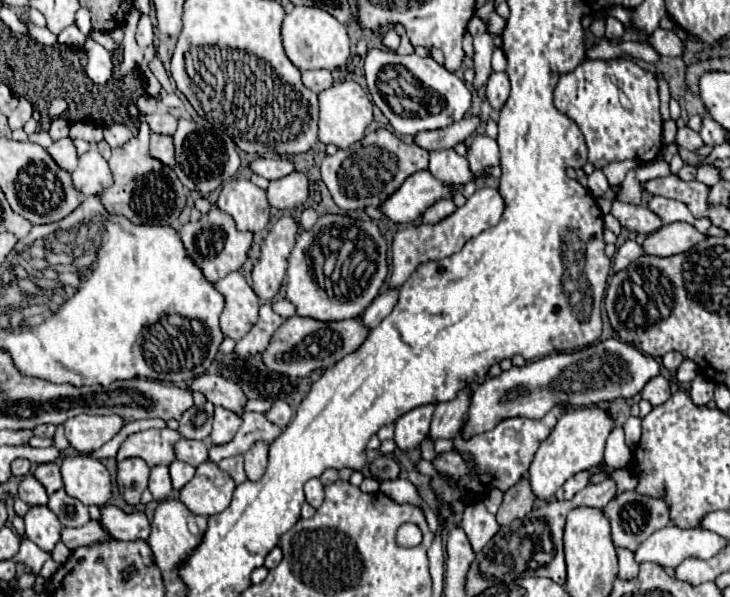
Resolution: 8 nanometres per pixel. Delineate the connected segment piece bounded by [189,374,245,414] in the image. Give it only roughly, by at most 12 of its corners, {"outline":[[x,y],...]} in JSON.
{"outline":[[215,374],[197,376],[191,392],[243,414],[243,390]]}

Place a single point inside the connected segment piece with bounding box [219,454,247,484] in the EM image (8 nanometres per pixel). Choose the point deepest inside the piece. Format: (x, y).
(234, 466)

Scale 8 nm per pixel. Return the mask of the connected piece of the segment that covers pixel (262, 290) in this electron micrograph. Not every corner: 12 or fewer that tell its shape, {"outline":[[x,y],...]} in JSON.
{"outline":[[283,216],[253,266],[261,302],[279,292],[297,224]]}

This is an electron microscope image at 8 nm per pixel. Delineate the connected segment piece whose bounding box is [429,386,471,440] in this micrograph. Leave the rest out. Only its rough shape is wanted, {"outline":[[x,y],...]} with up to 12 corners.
{"outline":[[471,388],[435,406],[429,436],[453,438],[467,416]]}

